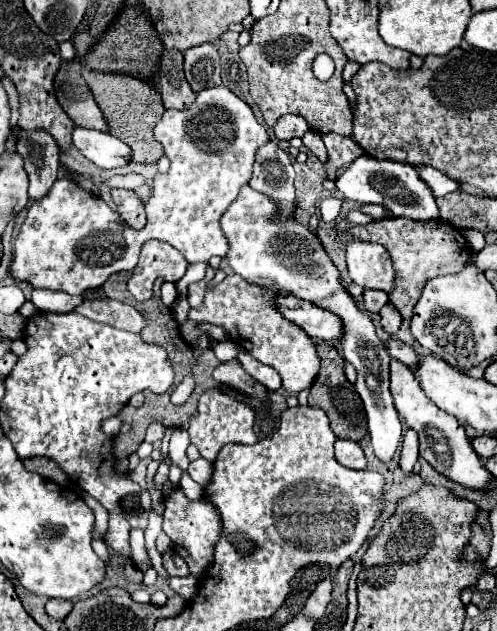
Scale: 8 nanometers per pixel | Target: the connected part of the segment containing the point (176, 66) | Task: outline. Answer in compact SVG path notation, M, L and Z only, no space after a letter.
M178 49L164 51L162 61L160 61L158 85L160 85L160 95L166 109L184 109L196 97L196 93L190 89L184 77L182 63L184 63L182 51Z

